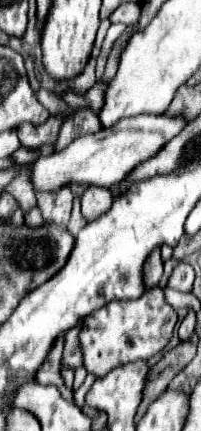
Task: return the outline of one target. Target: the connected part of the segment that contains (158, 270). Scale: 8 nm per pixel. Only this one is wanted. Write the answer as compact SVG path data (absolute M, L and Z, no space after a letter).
M160 245L148 255L148 261L144 263L144 287L146 291L152 289L152 285L158 285L162 277L162 257L160 257Z

